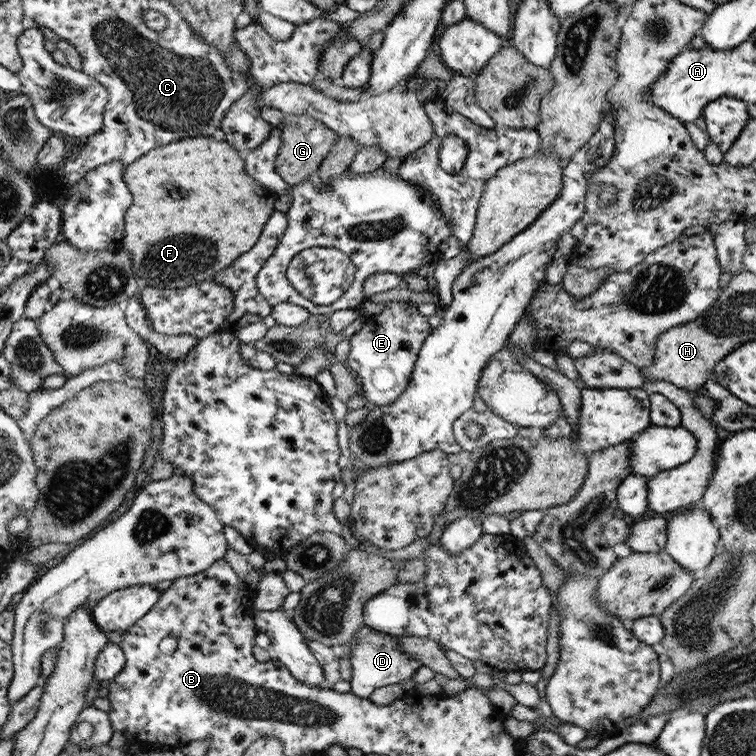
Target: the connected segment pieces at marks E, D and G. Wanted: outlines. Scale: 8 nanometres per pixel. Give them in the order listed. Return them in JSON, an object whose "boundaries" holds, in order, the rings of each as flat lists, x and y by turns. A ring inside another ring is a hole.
{"boundaries":[[[390,302,378,315,365,317,363,325,349,338,350,351,345,365,360,378,361,390,371,403,386,406,406,390,418,353,433,328,412,302]],[[365,624,357,631,353,647,350,648,350,660,353,668,350,681,352,694,360,698,367,698,376,688,397,682,401,683,412,678,416,670,423,665,405,650,401,650,397,638,398,636,385,634]],[[285,115,279,125,281,150,276,160,277,173,291,186,315,176,339,137,322,121,310,115]]]}

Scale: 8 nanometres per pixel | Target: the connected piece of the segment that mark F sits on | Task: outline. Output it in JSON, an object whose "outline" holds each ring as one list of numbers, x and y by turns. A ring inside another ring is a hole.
{"outline":[[211,135,197,136,171,142,144,156,126,165,123,172,133,201,125,214,122,247,132,255,134,271,143,287,180,289,200,284,253,249,276,210,279,195,244,172,245,159,237,147]]}

